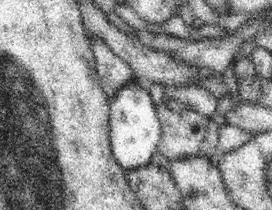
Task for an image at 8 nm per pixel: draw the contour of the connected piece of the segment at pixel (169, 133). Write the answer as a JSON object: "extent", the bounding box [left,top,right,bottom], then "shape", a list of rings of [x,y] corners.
{"extent":[156,97,219,162],"shape":[[[164,97],[156,105],[157,115],[161,122],[161,135],[157,152],[171,162],[188,157],[206,157],[214,155],[219,142],[219,125],[211,117],[199,113],[193,105],[185,105],[174,97]]]}

